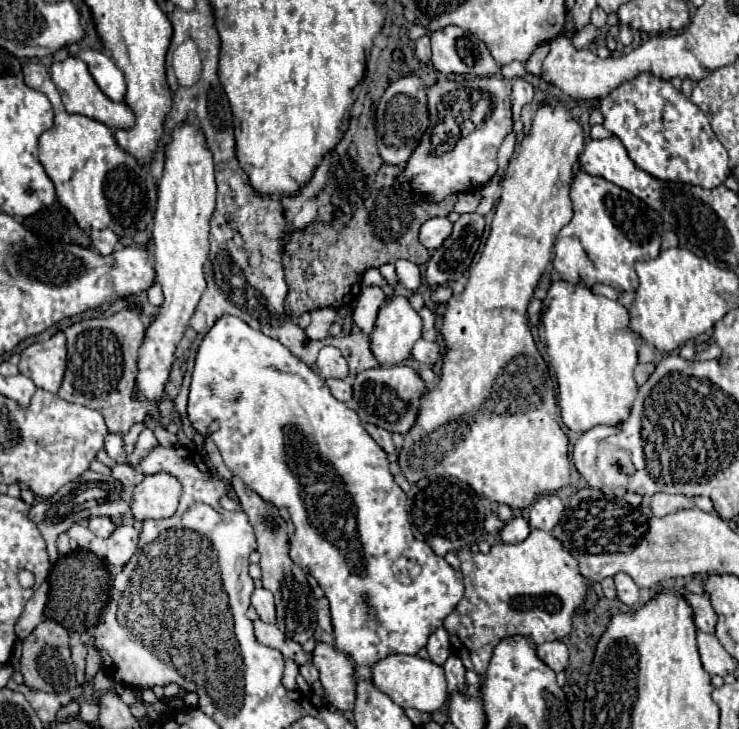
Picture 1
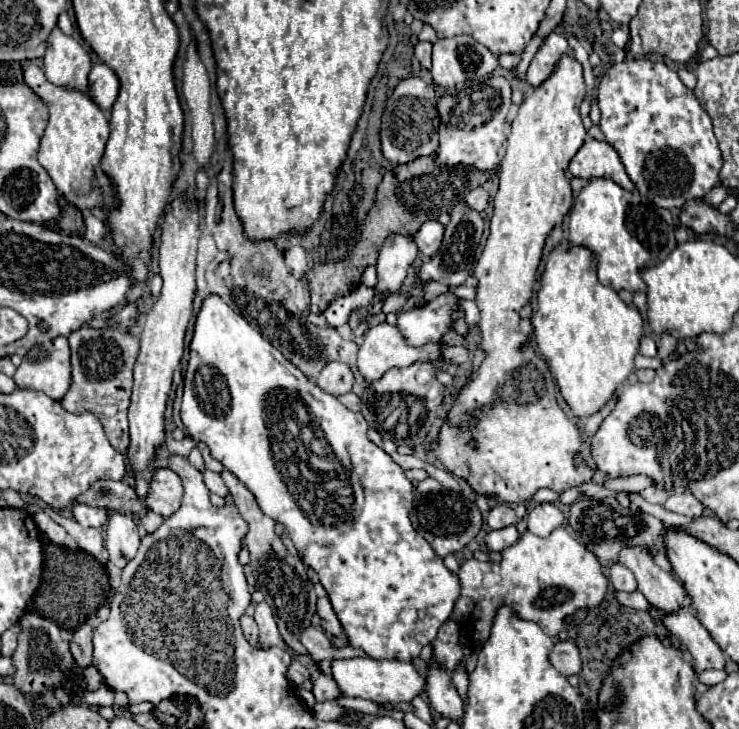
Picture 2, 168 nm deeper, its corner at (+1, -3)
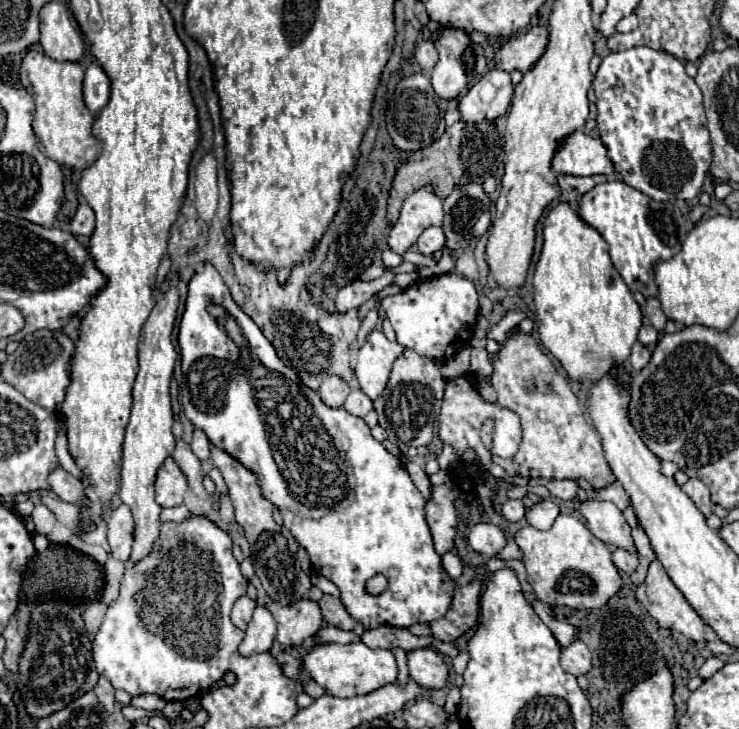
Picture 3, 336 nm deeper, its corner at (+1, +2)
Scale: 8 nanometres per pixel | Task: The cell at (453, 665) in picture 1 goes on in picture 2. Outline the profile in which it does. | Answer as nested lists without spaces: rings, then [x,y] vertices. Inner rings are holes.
[[[464,668],[454,670],[454,672],[452,672],[452,682],[454,682],[458,694],[464,698],[464,694],[468,692],[468,674],[466,674],[466,670],[464,670]]]

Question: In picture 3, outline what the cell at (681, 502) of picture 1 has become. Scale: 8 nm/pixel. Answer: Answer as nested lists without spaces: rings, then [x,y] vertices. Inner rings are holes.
[[[688,479],[684,485],[682,485],[684,493],[694,501],[694,505],[704,513],[704,515],[710,515],[712,513],[712,503],[710,503],[710,491],[708,487],[700,481],[700,479]]]

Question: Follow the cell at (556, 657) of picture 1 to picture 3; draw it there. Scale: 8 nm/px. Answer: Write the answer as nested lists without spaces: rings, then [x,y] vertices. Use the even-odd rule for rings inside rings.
[[[574,639],[568,647],[562,649],[560,665],[564,671],[568,671],[572,675],[586,675],[592,667],[588,647],[580,639]]]

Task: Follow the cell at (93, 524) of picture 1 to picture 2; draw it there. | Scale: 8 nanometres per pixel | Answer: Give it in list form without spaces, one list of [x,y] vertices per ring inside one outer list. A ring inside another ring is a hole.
[[[74,502],[72,504],[72,516],[82,524],[82,526],[104,526],[108,518],[108,510],[104,508],[94,508],[94,506],[84,506],[84,502]]]

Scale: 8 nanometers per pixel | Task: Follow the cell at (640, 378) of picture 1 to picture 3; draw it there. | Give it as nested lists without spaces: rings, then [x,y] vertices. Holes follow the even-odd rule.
[[[636,341],[634,347],[632,347],[632,355],[630,355],[630,365],[632,365],[632,369],[634,369],[634,371],[644,369],[644,367],[648,365],[650,357],[652,357],[652,351],[650,351],[648,347],[644,347],[640,341]]]

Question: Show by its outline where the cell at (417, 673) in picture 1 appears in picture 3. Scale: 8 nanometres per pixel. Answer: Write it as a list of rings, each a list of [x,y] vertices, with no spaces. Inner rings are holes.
[[[362,641],[348,643],[348,645],[320,645],[314,647],[304,657],[304,669],[310,677],[322,685],[334,697],[354,697],[354,695],[368,695],[384,685],[396,683],[398,679],[398,665],[392,651],[384,649],[368,649]]]

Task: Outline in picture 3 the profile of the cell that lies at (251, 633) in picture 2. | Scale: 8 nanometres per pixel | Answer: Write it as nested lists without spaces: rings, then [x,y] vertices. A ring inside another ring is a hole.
[[[240,597],[236,603],[234,603],[234,609],[232,609],[232,623],[238,627],[238,629],[246,629],[250,619],[252,619],[252,611],[254,611],[256,603],[248,597]]]

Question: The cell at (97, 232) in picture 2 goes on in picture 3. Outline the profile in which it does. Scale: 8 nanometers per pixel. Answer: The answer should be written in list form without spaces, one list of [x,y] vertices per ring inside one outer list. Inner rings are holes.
[[[80,199],[80,205],[78,205],[78,211],[74,215],[74,219],[70,221],[70,231],[74,235],[90,235],[92,229],[96,225],[96,219],[94,219],[94,213],[92,213],[92,207]]]

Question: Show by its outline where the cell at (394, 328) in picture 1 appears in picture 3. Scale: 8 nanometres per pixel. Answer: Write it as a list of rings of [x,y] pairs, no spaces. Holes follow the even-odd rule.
[[[374,329],[366,337],[366,343],[358,351],[354,373],[362,391],[370,399],[376,399],[384,391],[392,363],[396,357],[400,357],[400,353],[404,353],[404,347],[400,343],[388,341],[380,329]]]

